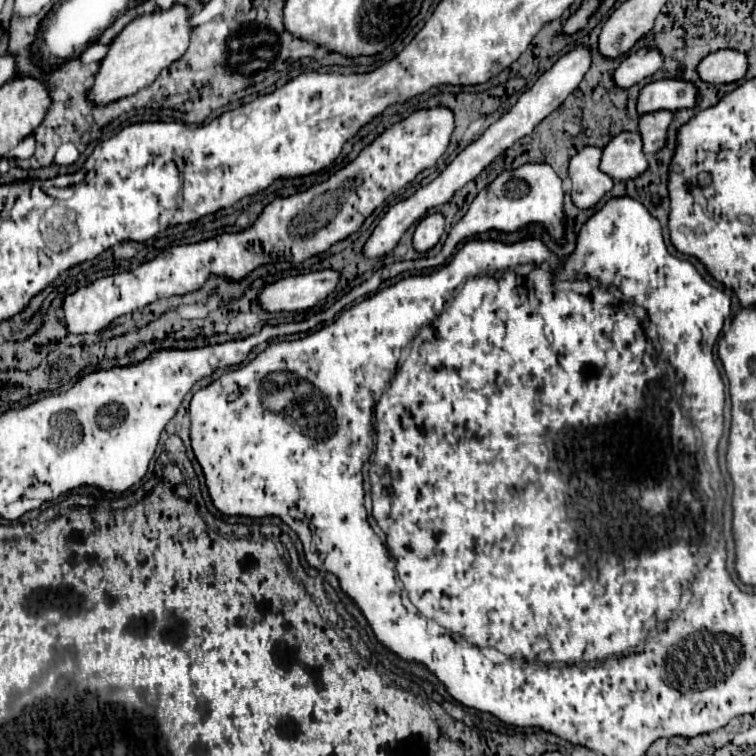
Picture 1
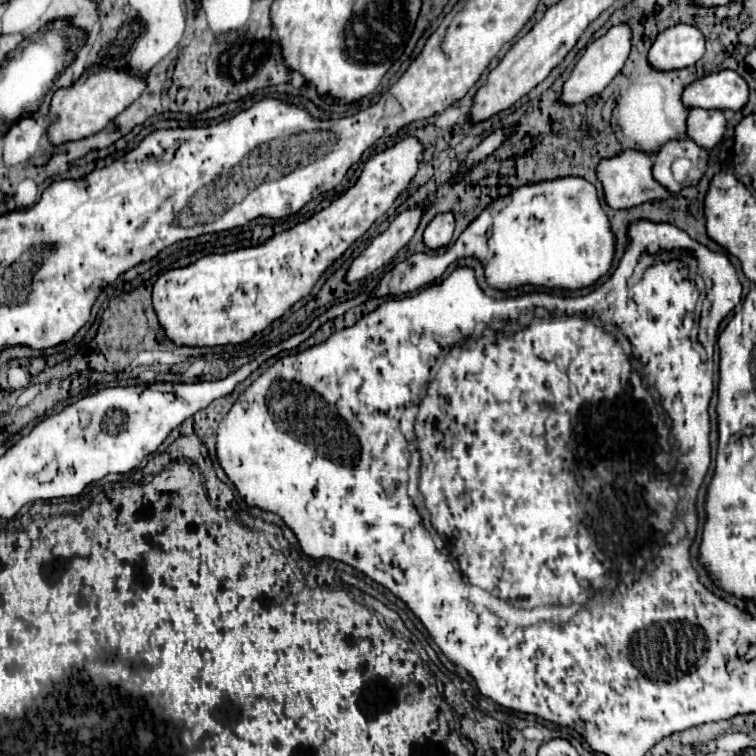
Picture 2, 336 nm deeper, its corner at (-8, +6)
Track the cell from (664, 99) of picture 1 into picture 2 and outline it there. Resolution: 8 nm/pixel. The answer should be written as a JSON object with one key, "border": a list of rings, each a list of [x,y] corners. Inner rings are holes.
{"border":[[[722,70],[686,86],[682,102],[688,108],[742,110],[748,102],[748,94],[748,82],[740,74],[734,70]]]}

